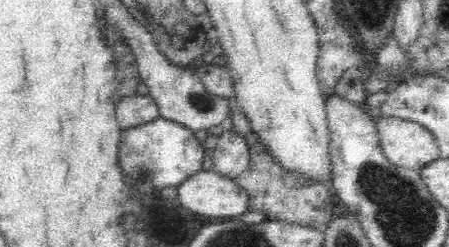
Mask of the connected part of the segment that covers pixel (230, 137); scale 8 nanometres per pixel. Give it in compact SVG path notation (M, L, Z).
M233 129L222 132L217 136L211 158L213 171L234 179L250 164L250 149L245 135L239 135Z

